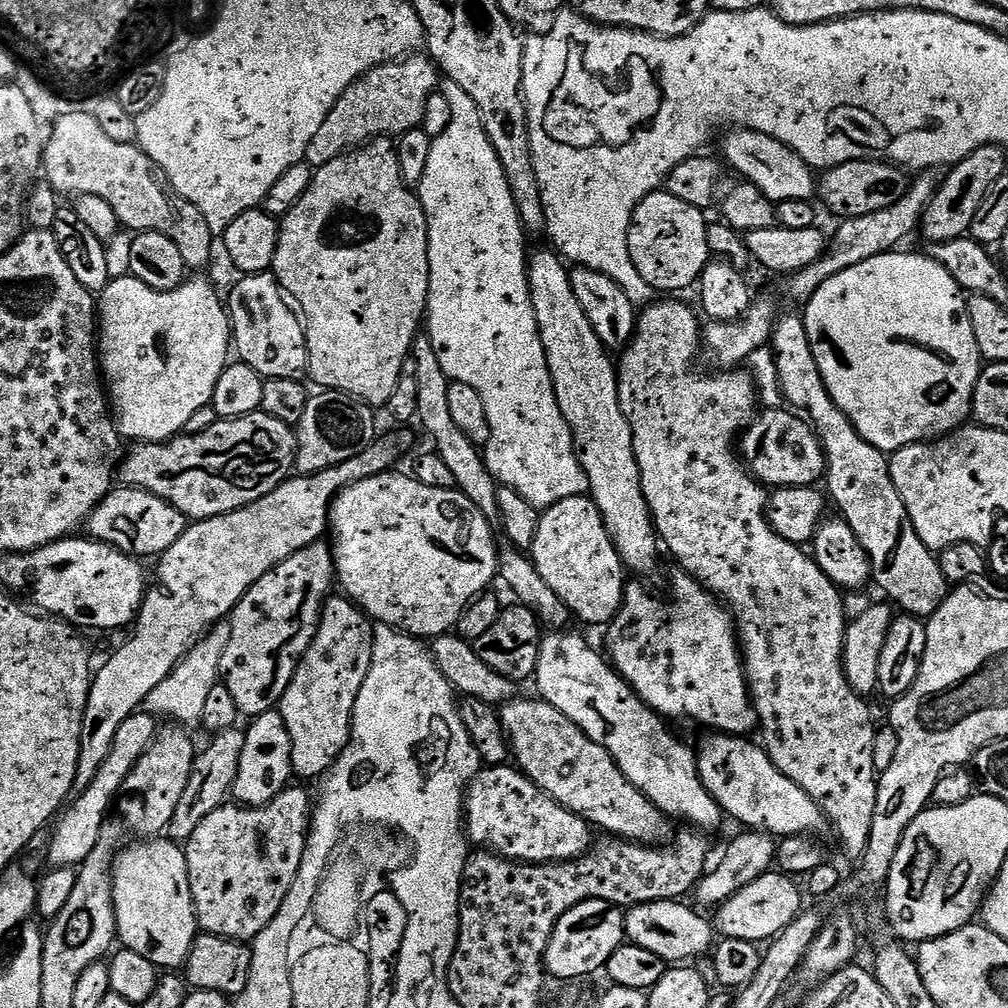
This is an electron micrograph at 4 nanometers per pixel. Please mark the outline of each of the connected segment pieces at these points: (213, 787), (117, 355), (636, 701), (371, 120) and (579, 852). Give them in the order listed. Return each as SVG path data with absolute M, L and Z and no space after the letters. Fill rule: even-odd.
M239 727L228 728L224 732L217 732L211 737L212 745L197 755L190 782L186 782L186 791L178 802L178 810L174 810L174 818L170 822L167 835L177 842L186 842L194 830L198 830L202 818L206 814L214 814L214 810L221 808L229 799L234 778L238 774L238 758L242 758L244 732Z
M131 274L109 279L98 296L98 363L116 428L125 441L159 444L184 432L189 418L211 405L214 386L230 363L232 322L225 301L208 280L185 279L169 292L146 286Z
M552 630L541 639L534 677L539 699L566 714L574 726L605 748L628 781L665 816L681 816L700 830L718 827L722 813L700 781L695 751L664 725L665 717L649 708L603 655L600 657L582 637L568 631Z
M422 54L372 68L362 79L353 82L331 108L321 129L306 148L305 163L315 170L371 139L396 138L419 127L425 114L426 99L439 87L438 78L439 69Z
M488 766L481 770L474 777L472 783L468 785L464 811L466 813L466 835L469 841L473 845L483 846L485 849L495 852L497 856L503 856L505 860L519 860L525 864L562 864L565 860L576 860L579 856L583 856L594 844L594 839L592 840L593 829L590 827L588 821L583 820L580 816L575 816L569 808L563 808L557 800L547 796L529 776L524 775L519 767L516 766Z

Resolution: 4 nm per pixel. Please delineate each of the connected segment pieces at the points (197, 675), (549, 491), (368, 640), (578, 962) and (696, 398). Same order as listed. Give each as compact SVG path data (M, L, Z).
M221 622L214 625L212 631L205 632L204 637L188 651L178 667L161 684L154 686L154 690L150 690L143 707L158 718L169 716L172 719L169 721L180 726L197 723L210 690L214 690L214 686L221 679L220 663L222 654L226 654L226 646L230 646L230 623Z
M451 82L443 85L442 91L446 102L450 102L452 121L442 134L438 134L430 146L430 159L426 161L426 174L418 185L420 205L426 214L428 227L428 261L430 262L430 286L428 287L428 310L426 313L426 335L434 346L434 354L438 354L438 362L449 381L471 386L482 397L486 405L486 418L490 418L490 438L483 445L482 455L497 485L518 490L526 502L530 502L541 510L554 506L566 498L587 496L587 470L580 464L576 443L572 440L572 431L558 406L558 398L554 394L554 382L550 378L550 370L546 362L546 350L542 346L542 338L538 330L538 322L532 305L532 295L528 289L528 257L524 252L526 233L518 210L514 206L514 194L510 194L510 186L506 182L506 174L502 170L502 162L498 162L498 154L494 154L494 146L490 146L490 138L486 138L486 130L482 126L482 118L478 114L478 106L474 106L474 98L466 94L458 85Z
M335 596L325 600L320 629L278 705L292 743L292 775L304 780L323 777L348 744L354 702L372 661L373 621L351 600Z
M587 900L562 914L544 955L547 975L556 980L580 980L596 971L607 969L610 954L626 943L625 909L605 900Z
M660 298L647 305L639 313L636 321L636 335L633 336L632 343L619 353L620 360L618 356L616 370L618 398L622 406L622 414L626 414L626 422L630 422L630 430L634 438L632 449L640 467L644 497L652 512L652 523L656 526L663 547L665 549L668 547L684 563L683 571L689 576L696 577L709 592L715 592L717 596L727 601L737 613L739 613L738 611L744 612L741 616L738 616L738 639L744 658L744 670L748 674L748 686L752 694L752 701L756 705L756 713L760 718L758 728L761 733L764 731L762 744L768 757L772 759L774 766L778 766L778 770L782 770L782 774L786 774L786 778L790 778L798 786L802 786L802 790L806 790L806 794L810 794L810 798L814 798L814 802L824 811L825 817L830 821L830 826L832 824L836 830L845 854L860 858L868 850L870 828L874 826L874 806L878 806L878 773L874 766L874 742L876 741L878 724L872 721L872 712L868 709L869 701L853 690L844 673L844 633L848 631L850 620L849 617L844 617L844 600L840 597L843 595L841 589L836 587L836 583L830 578L826 578L823 570L816 565L815 559L801 545L786 542L786 538L779 536L772 528L772 523L768 521L767 511L770 496L765 485L761 484L748 471L741 453L739 451L732 452L732 447L735 444L737 447L738 437L752 423L754 413L757 411L757 385L754 383L753 377L744 370L700 372L699 366L696 365L696 359L699 358L700 352L702 356L702 323L700 324L701 317L698 315L697 309L693 308L688 304L683 304L680 298Z

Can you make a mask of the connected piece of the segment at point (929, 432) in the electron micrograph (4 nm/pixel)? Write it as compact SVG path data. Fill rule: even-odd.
M904 251L883 252L874 258L866 258L866 262L858 262L858 266L850 266L834 274L834 278L818 286L816 293L806 301L802 309L806 334L810 338L810 350L814 350L814 362L818 362L822 382L830 398L834 398L834 402L846 414L846 418L850 418L860 437L885 454L897 452L898 449L911 444L931 442L967 425L972 416L974 390L982 371L982 357L978 350L978 342L974 338L974 326L970 326L970 314L964 289L950 274L950 270L943 268L938 261L932 259L931 255L919 256L916 252Z

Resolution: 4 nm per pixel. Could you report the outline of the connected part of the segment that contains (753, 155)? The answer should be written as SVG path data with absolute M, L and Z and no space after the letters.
M737 127L729 132L732 133L724 140L723 156L727 167L740 175L737 177L758 186L766 198L781 204L791 200L812 200L817 195L817 173L798 153L790 150L790 146L761 132L754 132L751 128Z

